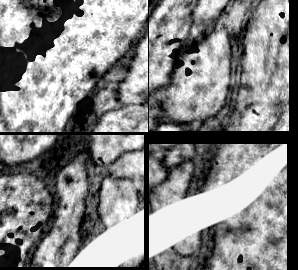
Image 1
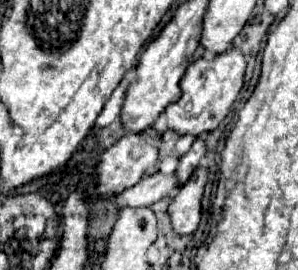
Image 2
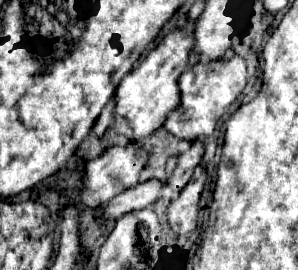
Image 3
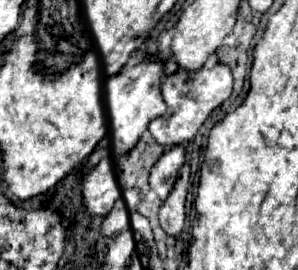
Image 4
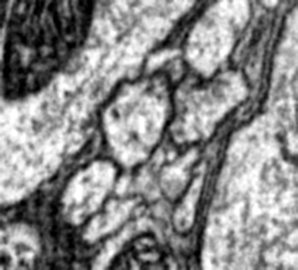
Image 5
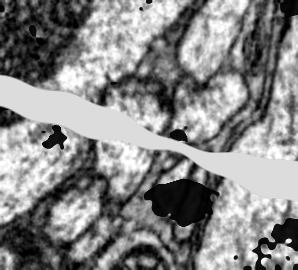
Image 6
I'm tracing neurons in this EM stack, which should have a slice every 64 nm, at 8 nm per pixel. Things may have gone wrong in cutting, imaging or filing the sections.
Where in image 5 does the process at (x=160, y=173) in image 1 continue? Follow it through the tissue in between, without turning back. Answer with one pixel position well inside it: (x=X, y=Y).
(x=117, y=211)

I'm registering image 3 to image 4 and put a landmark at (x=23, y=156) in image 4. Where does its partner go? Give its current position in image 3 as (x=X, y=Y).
(x=7, y=158)

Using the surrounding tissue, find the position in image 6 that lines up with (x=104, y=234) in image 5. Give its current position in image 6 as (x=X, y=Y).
(x=101, y=247)

